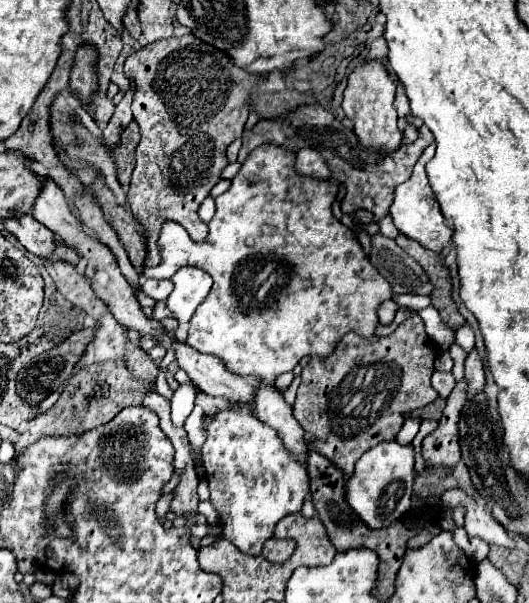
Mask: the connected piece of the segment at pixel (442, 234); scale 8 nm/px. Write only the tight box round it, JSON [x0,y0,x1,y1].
[389,145,453,253]

